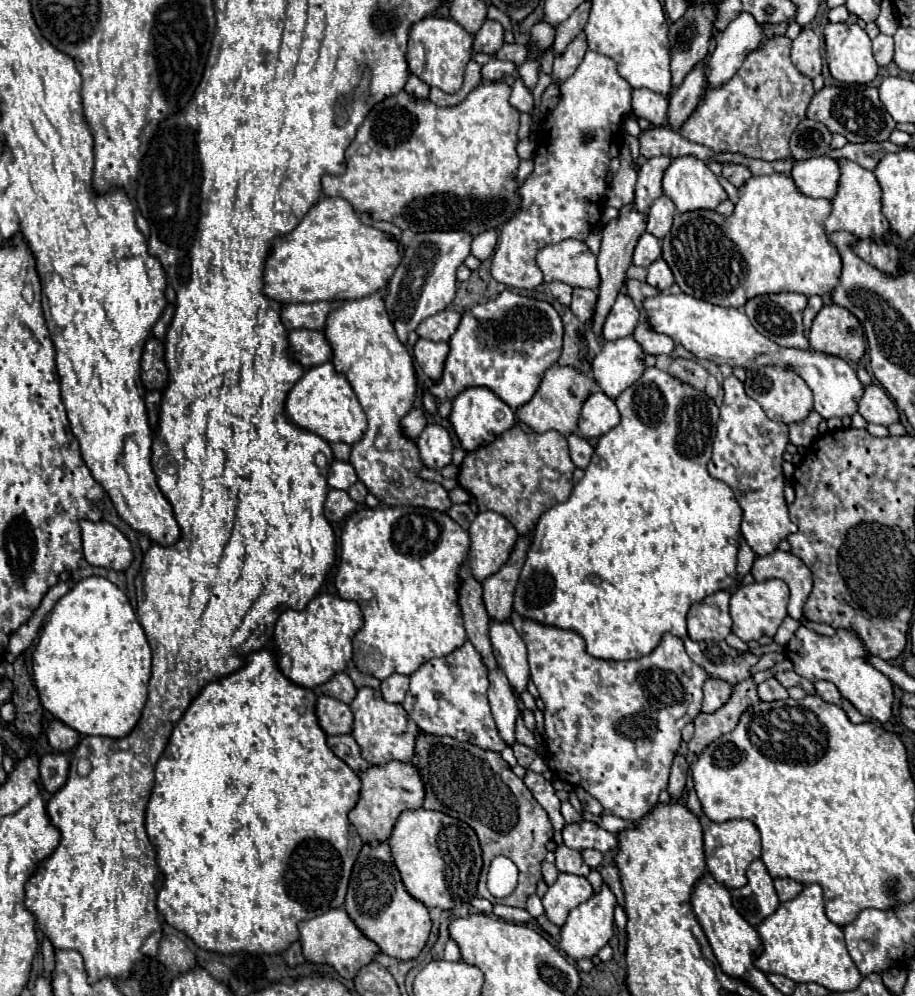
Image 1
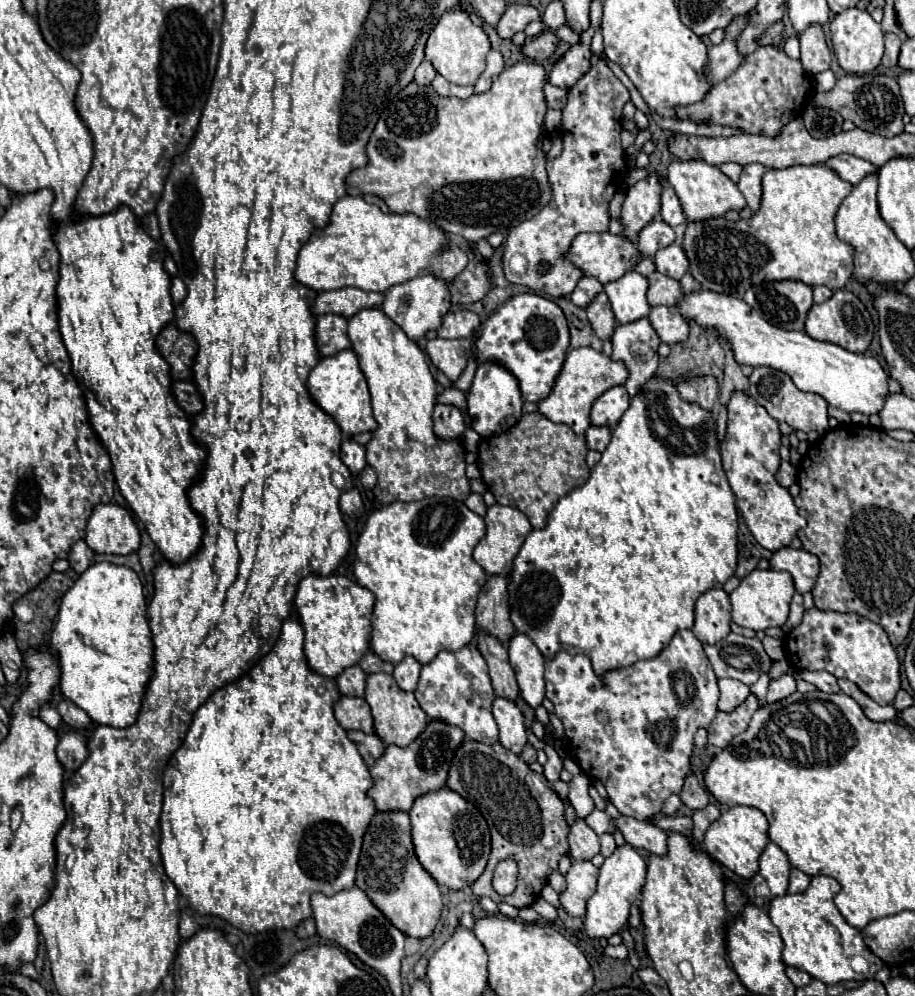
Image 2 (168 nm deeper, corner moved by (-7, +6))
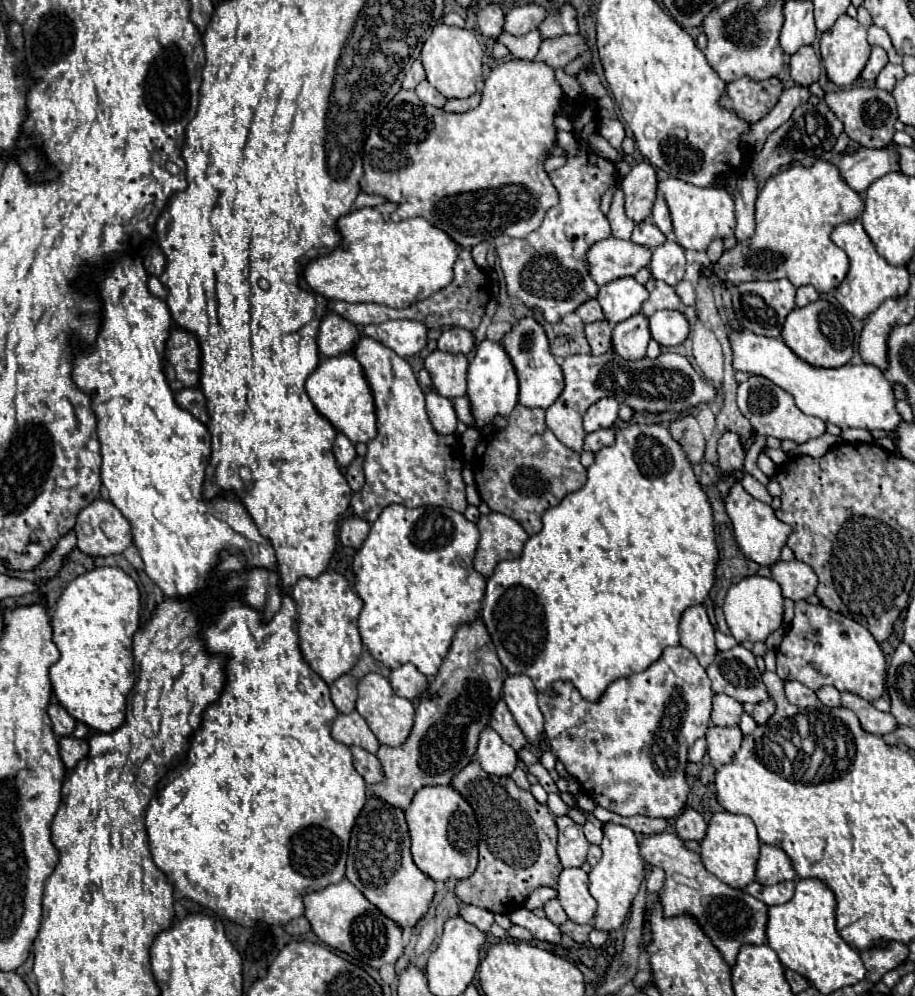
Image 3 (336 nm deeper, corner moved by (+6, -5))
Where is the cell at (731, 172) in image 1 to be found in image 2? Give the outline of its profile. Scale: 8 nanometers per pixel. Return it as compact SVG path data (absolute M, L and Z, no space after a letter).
M747 164L743 166L743 174L741 180L737 182L741 194L747 200L747 206L755 212L759 208L761 202L761 176L763 176L765 168L761 164Z

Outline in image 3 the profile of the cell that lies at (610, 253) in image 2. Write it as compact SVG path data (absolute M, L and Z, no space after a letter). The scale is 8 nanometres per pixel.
M616 237L602 239L588 251L590 273L598 285L610 283L610 279L636 275L650 263L650 257L652 251L648 247Z

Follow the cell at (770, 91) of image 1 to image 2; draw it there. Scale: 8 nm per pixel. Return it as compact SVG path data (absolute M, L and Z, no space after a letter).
M759 46L753 54L749 54L743 60L743 64L731 76L715 84L701 102L679 106L675 108L675 112L679 120L691 120L695 124L731 126L747 134L775 138L781 134L783 126L787 126L799 112L803 112L809 90L811 80L803 72L799 60L789 58L781 48Z

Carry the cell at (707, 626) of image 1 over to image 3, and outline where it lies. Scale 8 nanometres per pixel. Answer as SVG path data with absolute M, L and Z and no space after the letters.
M694 605L684 611L680 621L680 645L690 649L702 667L708 667L714 661L714 627L710 625L704 605Z

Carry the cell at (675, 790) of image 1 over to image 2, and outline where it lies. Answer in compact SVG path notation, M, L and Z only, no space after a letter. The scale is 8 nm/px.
M689 772L689 774L687 774L679 798L681 798L681 802L683 802L685 806L689 806L691 810L705 808L705 806L709 804L709 796L707 796L707 792L699 786L699 782L697 782L697 778L695 778L695 772Z

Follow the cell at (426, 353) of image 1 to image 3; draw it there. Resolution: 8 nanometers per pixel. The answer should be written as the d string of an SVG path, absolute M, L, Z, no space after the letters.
M434 351L426 357L424 367L428 369L436 391L448 399L466 395L466 355L454 355L444 351Z

